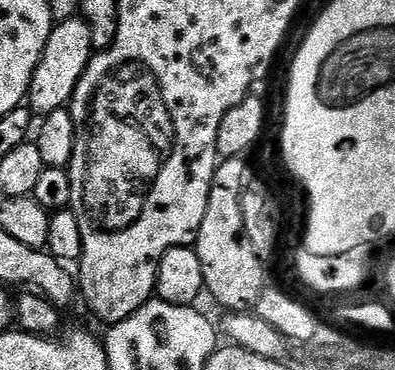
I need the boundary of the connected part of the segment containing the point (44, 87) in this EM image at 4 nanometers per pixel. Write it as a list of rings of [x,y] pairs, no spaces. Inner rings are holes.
[[[76,18],[58,21],[51,29],[49,42],[45,42],[41,62],[31,79],[29,107],[32,113],[45,117],[53,110],[67,108],[77,90],[77,82],[81,82],[81,74],[85,74],[92,55],[91,31],[84,20]]]

